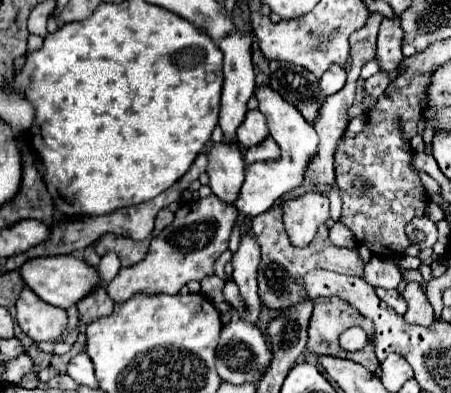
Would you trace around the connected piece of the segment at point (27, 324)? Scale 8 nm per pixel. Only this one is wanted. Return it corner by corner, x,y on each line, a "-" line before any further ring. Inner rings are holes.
23,288
17,300
17,322
21,330
35,342
57,340
67,326
63,308
41,302
29,288

